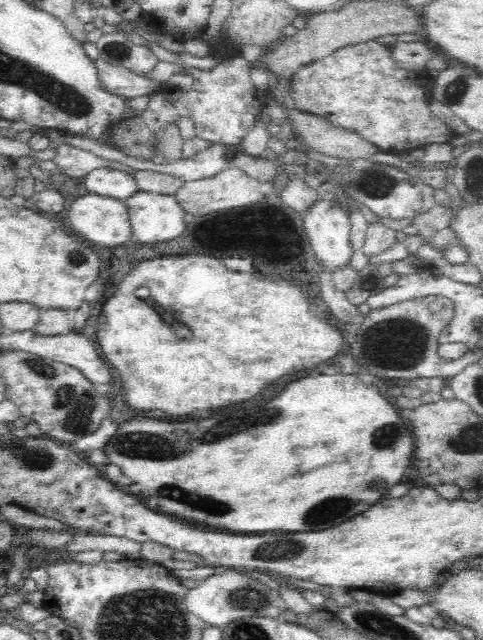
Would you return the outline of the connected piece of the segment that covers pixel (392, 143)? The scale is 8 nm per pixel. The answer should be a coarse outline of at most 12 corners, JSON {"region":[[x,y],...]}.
{"region":[[375,39],[290,79],[297,109],[381,152],[451,142],[433,72]]}

